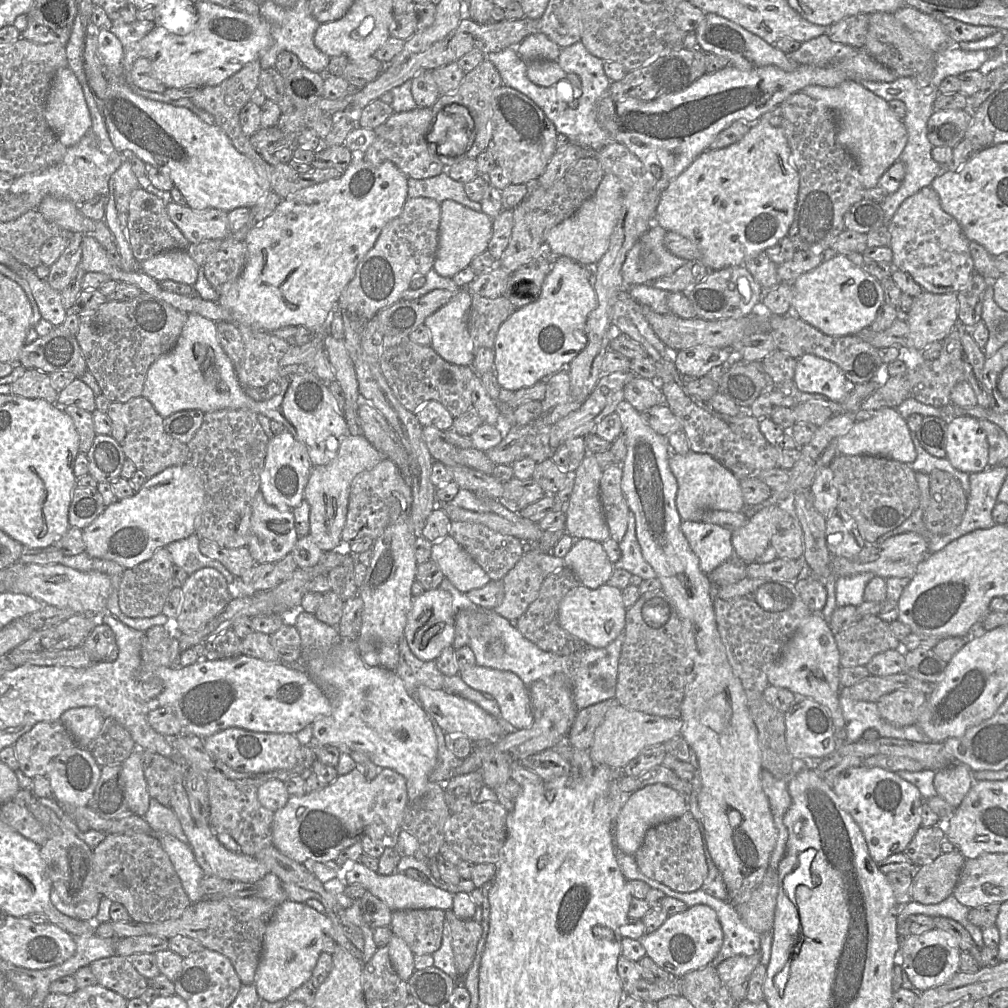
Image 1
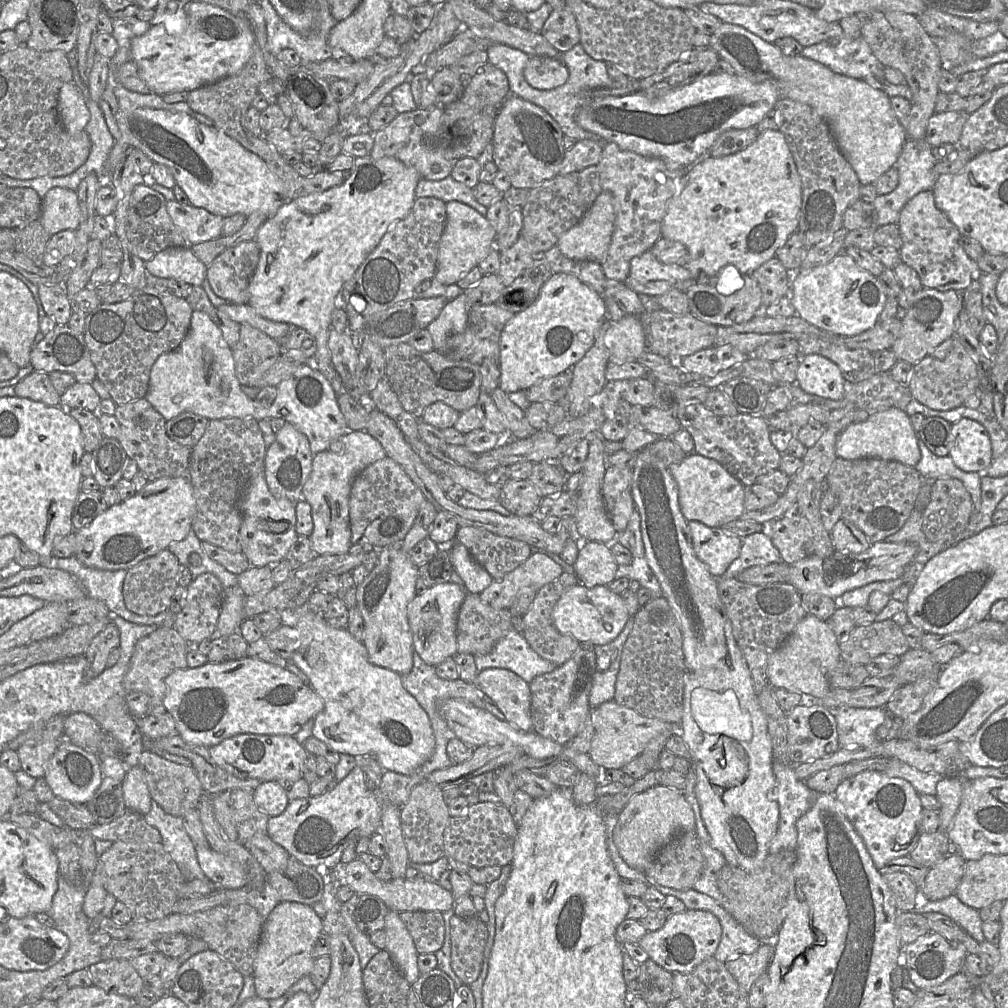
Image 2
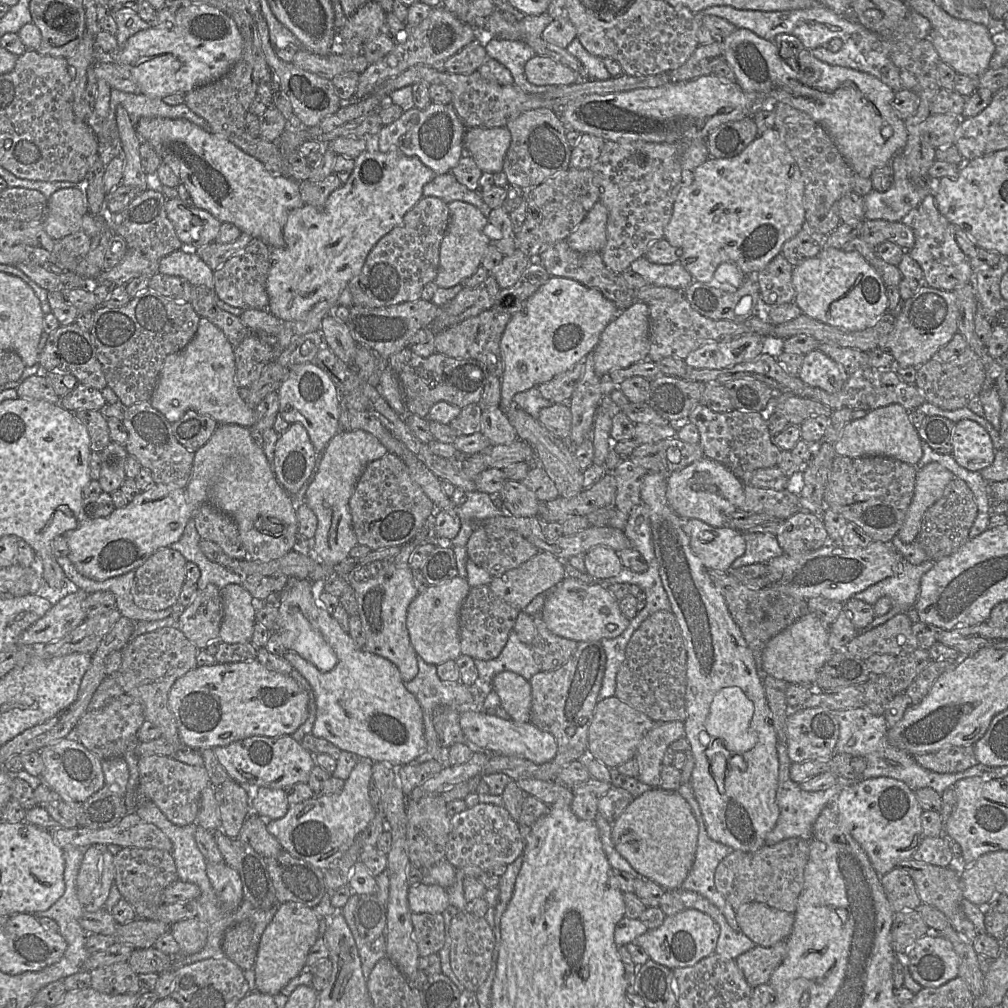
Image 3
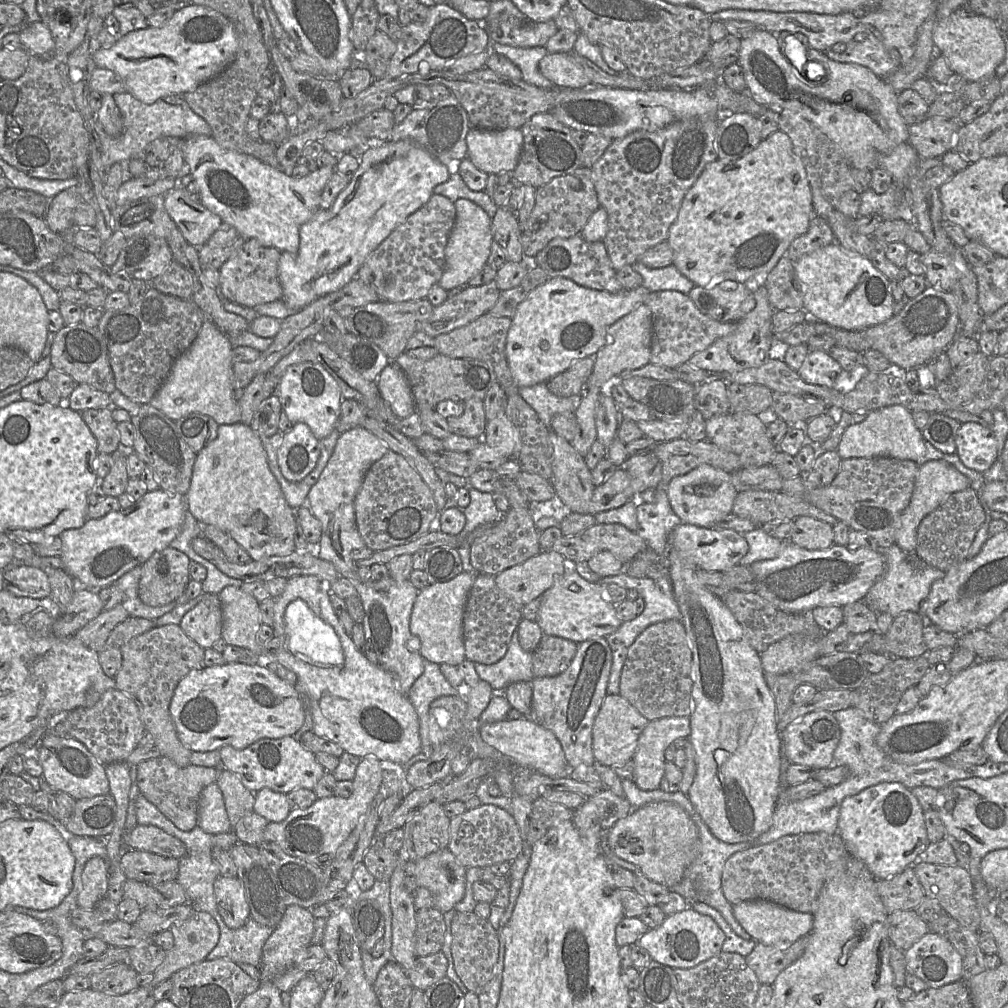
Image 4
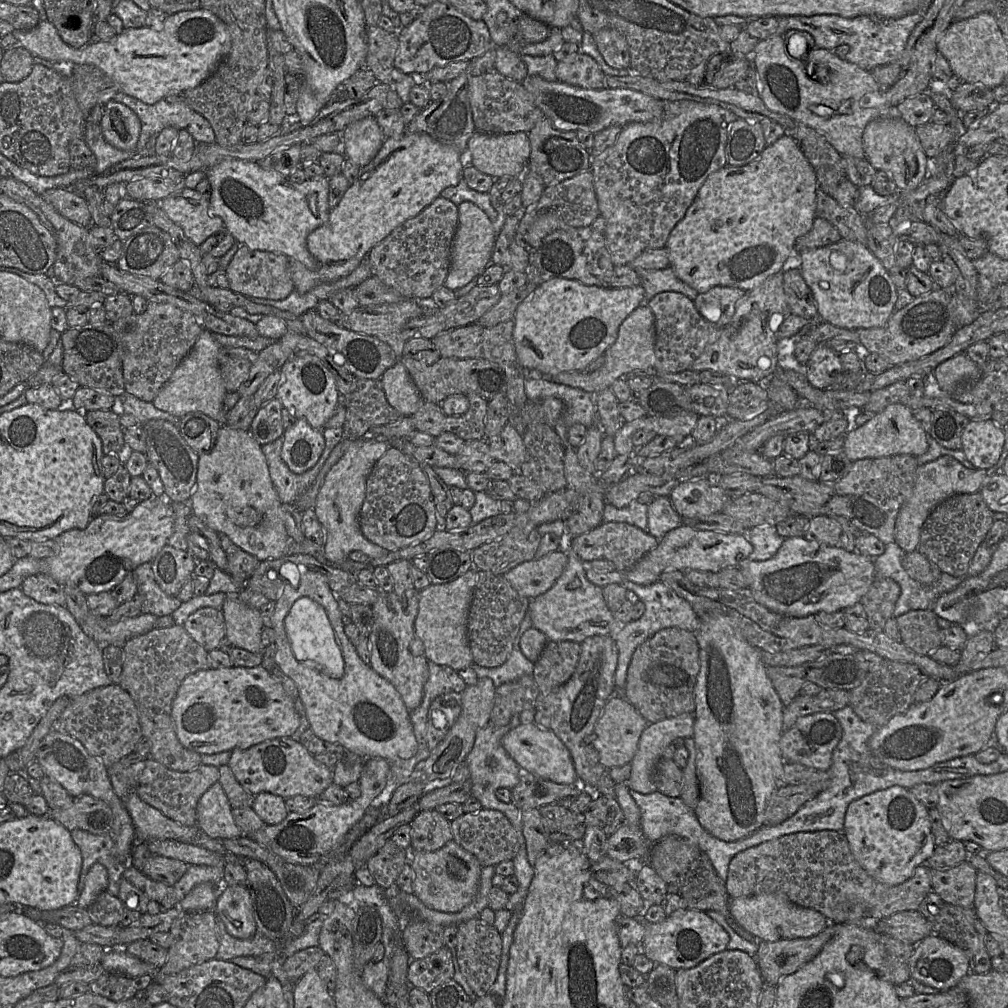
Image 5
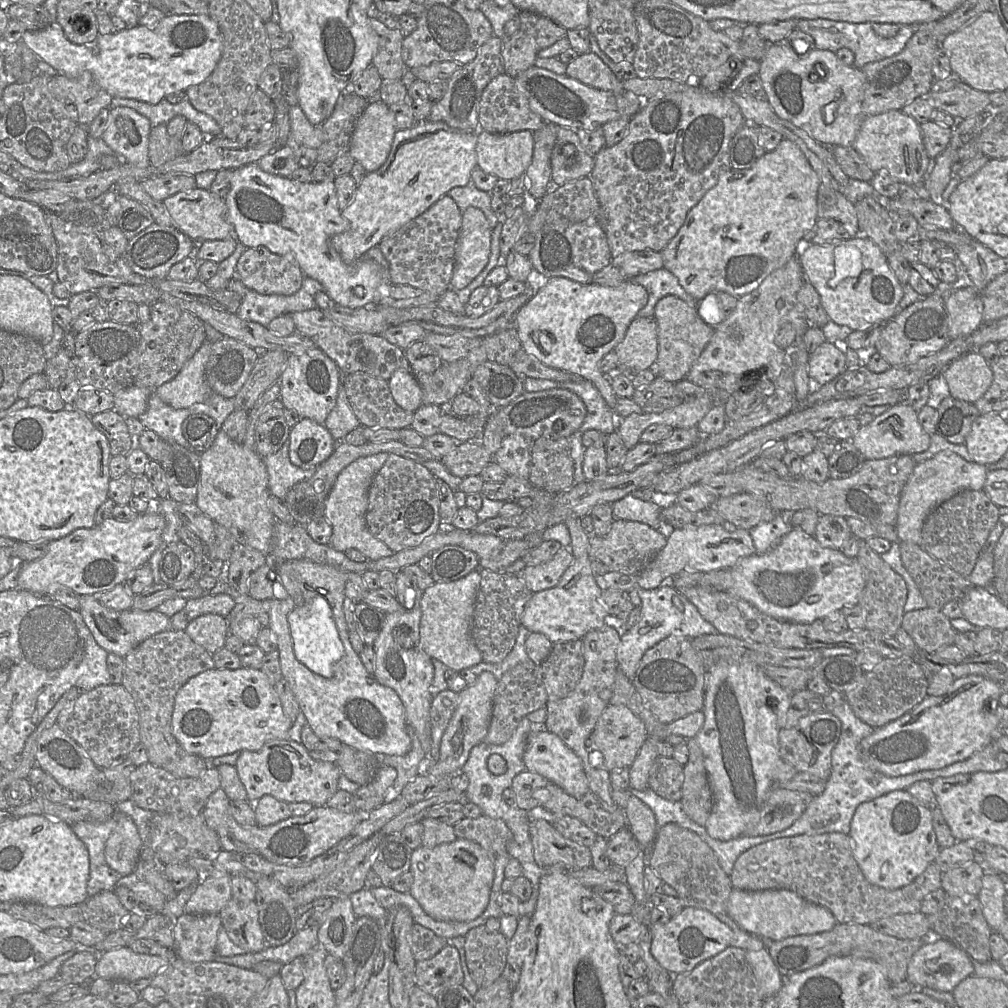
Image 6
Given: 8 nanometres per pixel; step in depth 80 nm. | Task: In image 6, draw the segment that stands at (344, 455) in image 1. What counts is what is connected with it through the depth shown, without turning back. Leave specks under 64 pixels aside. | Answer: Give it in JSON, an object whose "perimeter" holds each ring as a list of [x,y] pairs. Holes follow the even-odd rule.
{"perimeter":[[[381,452],[360,457],[344,468],[338,475],[325,501],[324,510],[324,517],[329,521],[333,530],[330,546],[336,551],[344,553],[348,549],[356,549],[370,561],[390,557],[394,554],[387,545],[373,536],[366,523],[369,488],[388,456],[389,453]]]}

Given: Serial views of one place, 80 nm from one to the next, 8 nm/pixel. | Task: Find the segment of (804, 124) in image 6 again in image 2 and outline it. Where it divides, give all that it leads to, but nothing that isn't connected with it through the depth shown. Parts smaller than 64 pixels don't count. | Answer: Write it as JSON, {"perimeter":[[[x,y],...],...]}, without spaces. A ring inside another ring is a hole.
{"perimeter":[[[722,22],[709,37],[709,47],[721,59],[730,63],[735,74],[756,83],[774,81],[778,87],[780,98],[789,98],[814,108],[828,123],[838,148],[855,171],[861,185],[873,184],[895,165],[908,137],[891,108],[890,98],[883,91],[871,87],[864,81],[837,74],[823,64],[800,54],[784,55],[774,43],[764,41],[739,25]]]}

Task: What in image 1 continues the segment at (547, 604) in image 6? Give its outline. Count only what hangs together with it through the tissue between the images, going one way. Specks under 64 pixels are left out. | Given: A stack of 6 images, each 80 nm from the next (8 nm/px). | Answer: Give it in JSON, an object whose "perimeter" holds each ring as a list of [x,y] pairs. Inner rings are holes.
{"perimeter":[[[609,583],[596,589],[579,585],[572,589],[561,601],[558,621],[563,629],[578,638],[585,647],[603,648],[624,631],[626,610],[621,590]]]}

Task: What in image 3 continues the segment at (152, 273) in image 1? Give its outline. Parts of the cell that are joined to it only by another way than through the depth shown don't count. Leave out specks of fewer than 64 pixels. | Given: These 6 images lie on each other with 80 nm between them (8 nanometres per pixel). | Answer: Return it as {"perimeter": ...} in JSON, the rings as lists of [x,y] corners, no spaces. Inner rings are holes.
{"perimeter":[[[187,247],[161,258],[158,273],[185,278],[192,286],[206,286],[210,290],[214,287],[214,271]]]}

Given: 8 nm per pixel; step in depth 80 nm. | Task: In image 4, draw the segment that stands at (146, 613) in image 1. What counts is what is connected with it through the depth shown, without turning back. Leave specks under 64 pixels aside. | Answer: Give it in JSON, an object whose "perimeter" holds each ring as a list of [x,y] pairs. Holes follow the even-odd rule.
{"perimeter":[[[170,546],[155,552],[144,564],[139,581],[138,596],[151,607],[167,605],[185,591],[191,559]]]}

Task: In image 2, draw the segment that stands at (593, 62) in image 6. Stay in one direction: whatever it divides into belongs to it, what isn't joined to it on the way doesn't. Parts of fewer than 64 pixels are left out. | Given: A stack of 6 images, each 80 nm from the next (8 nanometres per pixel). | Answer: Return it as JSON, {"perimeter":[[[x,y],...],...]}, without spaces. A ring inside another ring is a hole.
{"perimeter":[[[531,57],[524,68],[524,77],[533,88],[551,90],[565,84],[569,72],[559,58]]]}

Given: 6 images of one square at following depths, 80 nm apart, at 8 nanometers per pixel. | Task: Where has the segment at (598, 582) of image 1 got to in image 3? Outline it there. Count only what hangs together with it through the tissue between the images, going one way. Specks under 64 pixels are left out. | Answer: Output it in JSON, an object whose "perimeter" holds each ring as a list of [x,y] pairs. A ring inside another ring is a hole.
{"perimeter":[[[595,545],[584,554],[585,572],[597,579],[618,575],[623,568],[618,553],[606,545]]]}

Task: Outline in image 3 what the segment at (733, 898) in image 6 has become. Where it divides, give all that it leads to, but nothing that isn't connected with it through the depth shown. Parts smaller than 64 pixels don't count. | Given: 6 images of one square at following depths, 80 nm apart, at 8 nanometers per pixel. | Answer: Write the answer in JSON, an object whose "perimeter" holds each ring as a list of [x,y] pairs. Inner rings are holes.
{"perimeter":[[[747,903],[736,911],[741,932],[757,946],[772,947],[786,942],[794,925],[794,914],[763,903]]]}

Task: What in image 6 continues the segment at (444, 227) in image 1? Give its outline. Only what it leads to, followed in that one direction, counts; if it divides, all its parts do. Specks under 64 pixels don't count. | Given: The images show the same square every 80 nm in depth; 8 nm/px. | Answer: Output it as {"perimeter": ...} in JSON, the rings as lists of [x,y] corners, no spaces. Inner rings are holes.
{"perimeter":[[[468,207],[462,213],[451,289],[465,288],[482,272],[489,261],[491,239],[492,230],[484,213],[479,208]]]}

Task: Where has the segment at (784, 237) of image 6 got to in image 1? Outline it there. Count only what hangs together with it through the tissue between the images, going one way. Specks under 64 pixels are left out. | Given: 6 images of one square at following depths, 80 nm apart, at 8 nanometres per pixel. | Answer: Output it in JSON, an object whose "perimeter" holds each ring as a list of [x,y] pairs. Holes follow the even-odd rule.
{"perimeter":[[[758,120],[739,142],[726,148],[704,151],[673,179],[660,195],[654,223],[694,242],[699,249],[699,259],[711,271],[743,266],[749,258],[787,237],[798,192],[799,176],[791,163],[791,151],[783,129]]]}

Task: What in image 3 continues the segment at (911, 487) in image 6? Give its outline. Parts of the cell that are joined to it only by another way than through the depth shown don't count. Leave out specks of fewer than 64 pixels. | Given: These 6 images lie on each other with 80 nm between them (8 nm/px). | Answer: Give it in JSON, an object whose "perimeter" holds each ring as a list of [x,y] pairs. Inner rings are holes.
{"perimeter":[[[937,462],[918,469],[912,501],[896,534],[902,542],[915,541],[924,513],[943,495],[945,487],[955,478],[951,471]]]}

